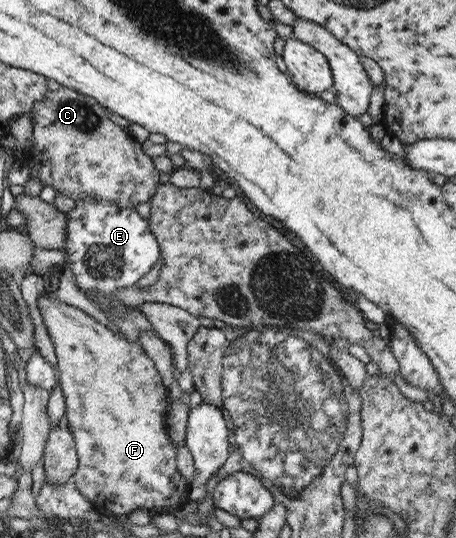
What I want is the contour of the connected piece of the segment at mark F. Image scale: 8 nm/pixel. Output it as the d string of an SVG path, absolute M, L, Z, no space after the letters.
M45 290L37 298L37 307L39 313L41 313L41 319L43 319L46 331L51 338L56 355L56 366L58 369L57 381L64 397L64 420L74 439L76 453L76 468L71 481L73 481L79 494L93 505L97 513L107 517L126 516L138 508L153 511L153 507L155 507L155 511L157 509L159 509L159 511L165 511L165 514L175 513L179 507L188 500L189 482L186 481L183 476L177 475L177 467L175 466L177 447L172 443L171 437L169 436L168 425L165 420L166 409L168 408L170 400L167 396L167 389L162 384L162 377L156 370L154 361L143 353L139 345L129 342L126 340L126 337L123 338L119 336L119 334L115 334L115 332L105 328L105 326L94 321L94 319L78 308L49 298Z

